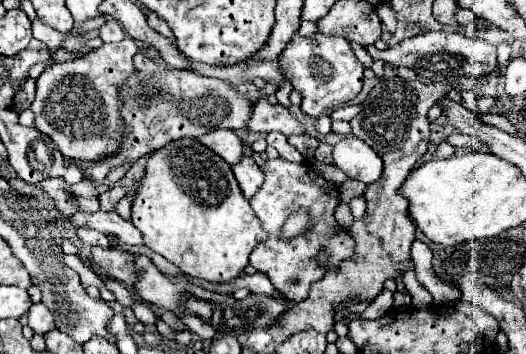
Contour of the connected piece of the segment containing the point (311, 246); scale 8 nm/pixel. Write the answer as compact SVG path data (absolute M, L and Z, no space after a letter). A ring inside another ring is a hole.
M276 158L266 162L264 176L266 176L266 182L262 190L250 200L250 206L254 214L260 218L268 238L252 250L250 264L256 270L262 270L264 274L268 274L268 278L272 280L272 286L278 292L282 292L290 302L302 302L302 298L306 298L308 294L310 284L324 276L324 268L318 262L320 248L328 252L328 266L336 268L338 262L354 256L354 240L344 228L338 226L334 218L334 208L340 202L336 184L326 182L314 168L310 168L308 164L294 164L284 158ZM300 208L304 208L310 214L312 228L292 240L280 240L276 234L280 232L282 224L288 220L288 214Z

